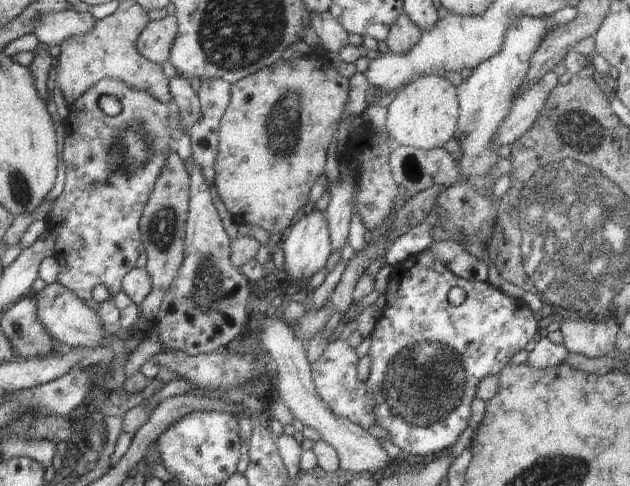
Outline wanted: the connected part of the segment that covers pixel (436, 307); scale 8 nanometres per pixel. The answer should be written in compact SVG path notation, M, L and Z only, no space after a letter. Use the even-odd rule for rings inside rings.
M424 250L408 257L390 276L383 316L376 322L371 335L371 372L367 386L376 400L376 424L389 432L389 438L399 446L403 456L435 454L451 448L465 428L471 414L477 384L488 374L499 374L511 363L511 358L527 346L541 324L522 299L513 299L488 281L468 281L453 274ZM454 286L465 290L467 296L460 305L451 305L447 294Z

